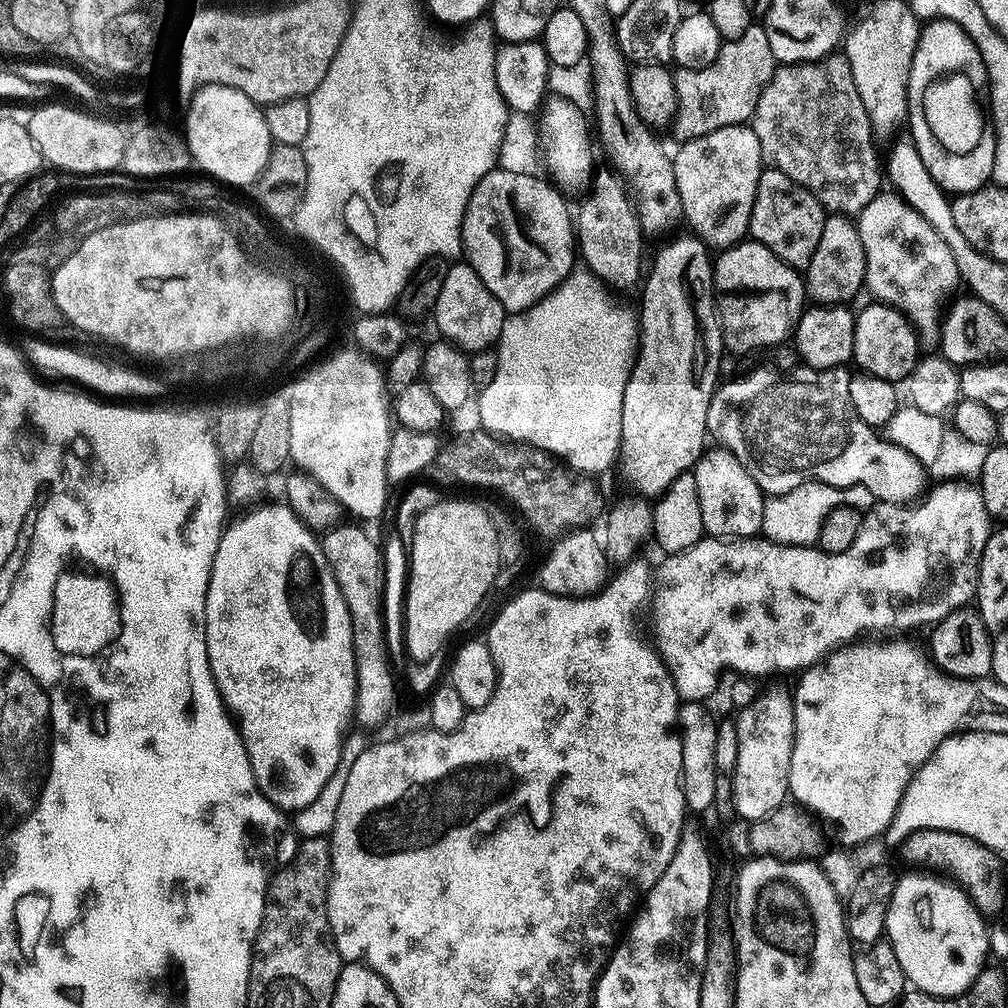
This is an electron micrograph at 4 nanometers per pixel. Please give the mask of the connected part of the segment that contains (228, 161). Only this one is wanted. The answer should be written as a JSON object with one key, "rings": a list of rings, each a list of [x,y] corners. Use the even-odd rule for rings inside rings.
{"rings":[[[212,88],[200,93],[192,108],[189,129],[186,134],[188,152],[192,155],[195,167],[200,167],[201,173],[215,178],[221,185],[236,186],[234,184],[255,185],[260,173],[268,165],[268,157],[274,145],[270,130],[267,128],[265,109],[252,100],[242,90],[237,88]]]}

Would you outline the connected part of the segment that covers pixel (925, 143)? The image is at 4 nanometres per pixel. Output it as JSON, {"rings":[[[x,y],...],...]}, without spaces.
{"rings":[[[932,18],[929,24],[925,23],[921,27],[918,46],[914,50],[910,66],[906,124],[909,129],[912,127],[910,140],[916,145],[926,170],[945,193],[973,192],[985,187],[993,179],[996,135],[984,105],[987,86],[986,66],[982,62],[982,54],[978,54],[978,46],[974,46],[970,34],[966,34],[966,30],[958,26],[958,22]]]}

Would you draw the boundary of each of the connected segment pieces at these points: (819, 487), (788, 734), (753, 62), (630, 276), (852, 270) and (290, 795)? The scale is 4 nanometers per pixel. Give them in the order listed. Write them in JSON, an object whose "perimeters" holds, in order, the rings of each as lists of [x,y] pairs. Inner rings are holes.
{"perimeters":[[[[807,480],[781,496],[768,496],[764,501],[764,521],[760,527],[763,539],[772,540],[775,544],[789,544],[803,548],[815,545],[822,534],[826,516],[836,507],[849,505],[867,510],[877,503],[876,496],[866,490],[866,486],[855,484],[849,488],[835,488],[823,484],[821,480]]],[[[784,688],[761,691],[745,708],[739,709],[734,723],[738,730],[738,762],[732,771],[732,787],[737,817],[753,822],[766,818],[789,799],[790,758],[794,750],[793,693]]],[[[754,22],[737,40],[725,40],[718,50],[718,58],[705,68],[680,68],[676,78],[676,117],[671,131],[676,131],[677,141],[702,138],[722,126],[748,124],[756,112],[762,90],[772,81],[778,61],[770,50],[763,23]]],[[[597,171],[590,192],[593,196],[578,212],[578,252],[587,267],[602,280],[616,284],[630,284],[641,279],[640,255],[644,252],[646,237],[640,231],[635,207],[615,171]]],[[[828,214],[822,226],[822,242],[810,258],[810,266],[803,273],[806,296],[816,306],[848,306],[864,288],[866,250],[856,229],[855,219],[839,214]]],[[[265,503],[251,512],[241,515],[227,525],[220,534],[220,541],[214,554],[210,582],[206,590],[206,614],[204,625],[206,626],[206,654],[210,662],[212,677],[216,683],[216,689],[224,699],[224,707],[228,709],[235,725],[240,730],[240,737],[246,746],[246,754],[250,758],[250,766],[254,770],[256,785],[260,792],[278,810],[294,814],[299,808],[310,806],[330,774],[338,766],[342,733],[349,727],[356,711],[356,659],[354,658],[354,638],[352,637],[352,623],[350,622],[350,610],[346,606],[346,598],[342,598],[342,590],[338,590],[338,582],[326,562],[321,541],[317,533],[311,532],[307,526],[297,518],[287,503]]]]}

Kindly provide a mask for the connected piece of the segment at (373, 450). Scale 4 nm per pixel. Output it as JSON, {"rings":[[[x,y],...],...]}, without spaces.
{"rings":[[[351,351],[336,352],[321,364],[313,363],[293,386],[292,396],[287,397],[290,460],[299,471],[320,481],[347,511],[349,508],[364,520],[376,520],[385,515],[390,497],[386,450],[390,450],[393,429],[388,428],[390,404],[384,401],[386,376],[373,357]]]}

